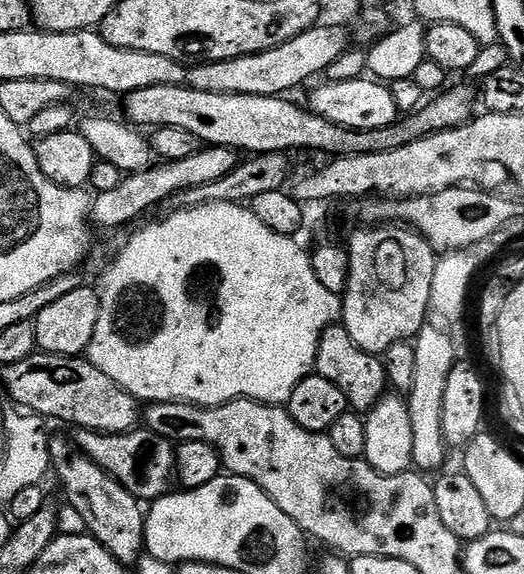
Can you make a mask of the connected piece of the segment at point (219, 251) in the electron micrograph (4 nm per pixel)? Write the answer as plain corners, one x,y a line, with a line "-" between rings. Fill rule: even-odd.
210,203
209,205
197,205
190,207
184,211
172,210
171,215
167,215
164,219
159,219
156,223
151,223
148,227
143,227
140,231
135,231
127,239
127,244
123,247
120,255
116,254
112,258
110,267
105,272
105,280
107,279
107,295
105,291
105,325
107,321
107,335
96,333
93,341
87,346
85,355
90,359
93,365
97,365
97,369
101,369
101,373
106,373
108,377
113,377
113,381
117,381
117,385
121,385
121,389
125,389
134,399
142,401
144,404
152,403
192,403
198,407
220,407
226,403
232,403
234,399
254,399
257,403
270,403
272,405
286,405
289,397
293,393
293,389
297,389
297,385
301,385
304,377
315,371
315,362
317,361
317,345
321,341
321,333
325,333
327,327
336,326
343,318
343,301
340,296
329,293
329,289
325,289
325,285
321,285
321,281
317,281
317,276
313,273
313,265
308,248
303,248
298,238
290,235
282,235
281,233
273,233
273,229
260,221
256,215
251,212
250,206
240,205
238,203

